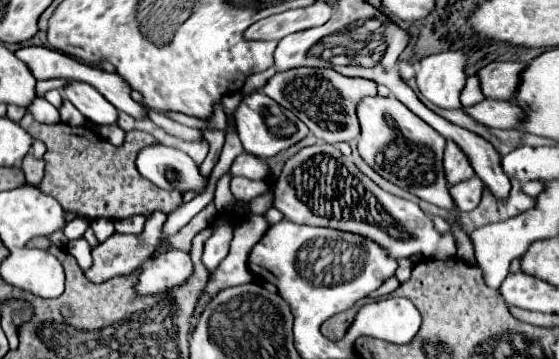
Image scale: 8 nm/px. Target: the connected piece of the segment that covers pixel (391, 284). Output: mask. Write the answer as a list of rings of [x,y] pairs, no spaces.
[[[391,276],[391,278],[387,278],[387,280],[383,282],[383,286],[381,286],[379,290],[371,292],[371,298],[383,298],[383,296],[389,296],[393,290],[397,290],[397,286],[399,286],[399,280],[397,280],[395,276]]]

